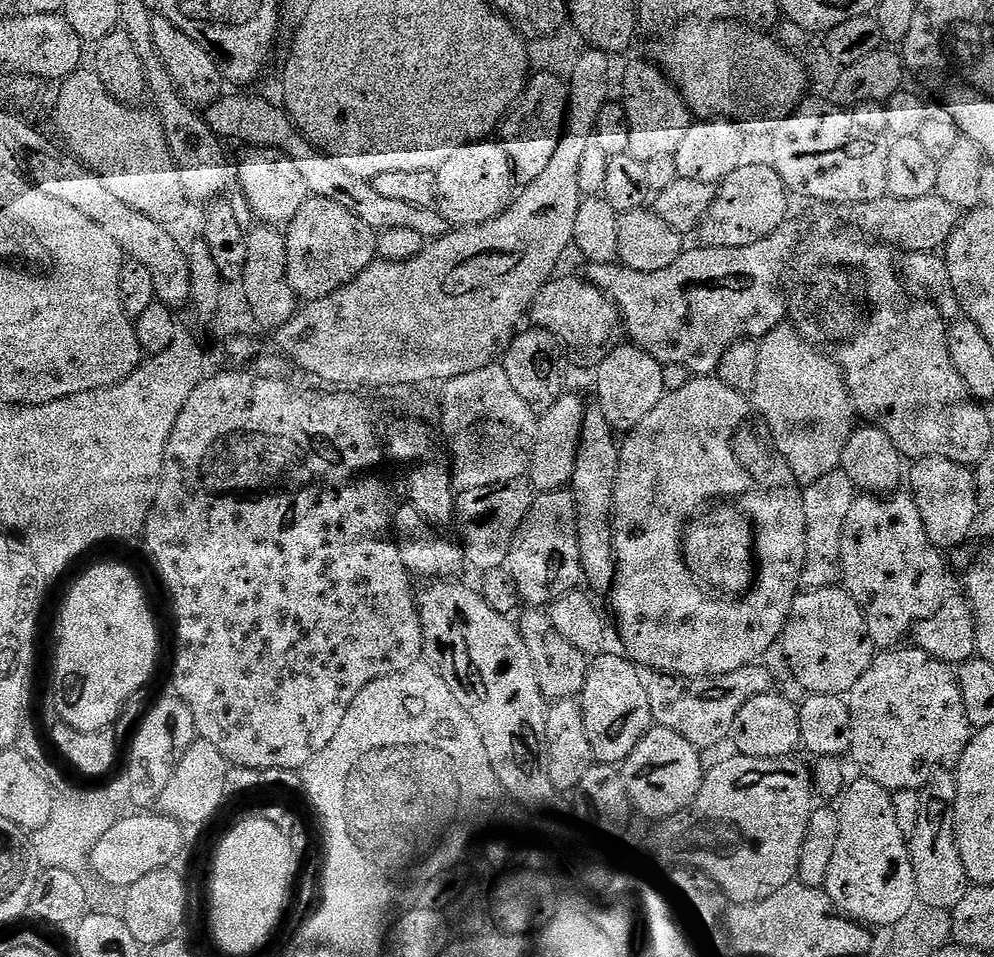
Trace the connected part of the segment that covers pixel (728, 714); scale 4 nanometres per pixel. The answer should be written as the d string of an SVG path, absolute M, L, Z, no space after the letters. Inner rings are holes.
M760 662L717 676L653 675L653 680L647 681L653 721L659 727L682 734L695 748L707 750L733 735L738 710L742 710L750 698L773 691L772 676L773 669Z

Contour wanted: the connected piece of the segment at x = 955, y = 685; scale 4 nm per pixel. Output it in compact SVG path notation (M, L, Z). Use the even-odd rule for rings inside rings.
M905 646L887 649L877 653L873 657L872 664L867 668L866 674L862 674L862 678L858 678L858 682L852 687L850 693L850 703L852 705L852 717L856 725L854 726L854 742L852 743L852 752L855 760L859 762L863 771L867 773L871 779L880 783L883 788L889 792L901 792L902 790L910 790L911 788L923 790L936 779L941 770L948 770L951 766L959 765L960 756L965 752L966 746L969 744L973 735L973 727L970 723L969 709L966 705L965 691L960 680L957 680L953 665L942 663L940 660L932 658L920 648L915 646Z

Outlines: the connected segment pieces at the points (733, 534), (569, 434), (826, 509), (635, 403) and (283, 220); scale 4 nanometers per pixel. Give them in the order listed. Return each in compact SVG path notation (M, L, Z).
M737 507L715 508L695 517L685 531L685 560L701 583L715 591L738 596L755 583L755 527L743 511L734 509Z
M568 390L562 398L558 398L558 402L554 402L554 406L550 406L550 410L546 410L539 417L534 450L526 473L537 493L558 492L571 485L574 478L574 462L580 449L585 411L586 403L584 404L583 398Z
M843 470L827 472L811 481L803 489L804 509L806 510L806 566L800 579L801 589L835 588L844 579L844 563L842 562L842 530L846 526L846 518L850 514L850 506L854 506L858 489L854 481Z
M631 342L621 343L603 362L595 365L594 372L596 396L600 399L597 400L598 406L617 434L632 432L634 426L638 426L638 422L642 422L642 418L646 418L646 414L650 414L664 397L664 365Z
M257 148L249 153L240 164L240 172L238 168L238 184L240 180L241 186L245 188L245 198L261 225L287 229L294 218L298 218L298 210L302 210L308 201L310 193L306 178L294 158L282 154L282 150Z

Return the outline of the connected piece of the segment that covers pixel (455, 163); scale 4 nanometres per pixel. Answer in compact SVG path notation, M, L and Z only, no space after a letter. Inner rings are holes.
M489 138L480 140L477 144L468 144L465 148L460 150L454 158L450 158L450 162L446 162L446 166L440 168L438 173L438 198L436 199L436 204L438 205L438 211L448 219L449 225L471 226L473 224L485 224L491 220L496 220L508 209L508 207L510 207L514 197L517 195L518 187L516 188L516 172L512 169L512 156L502 145L495 144L494 141L495 139Z

